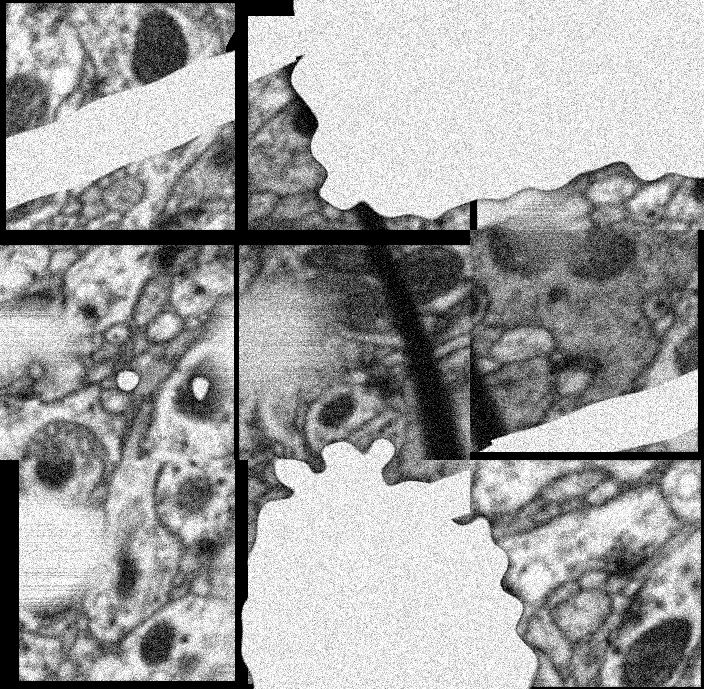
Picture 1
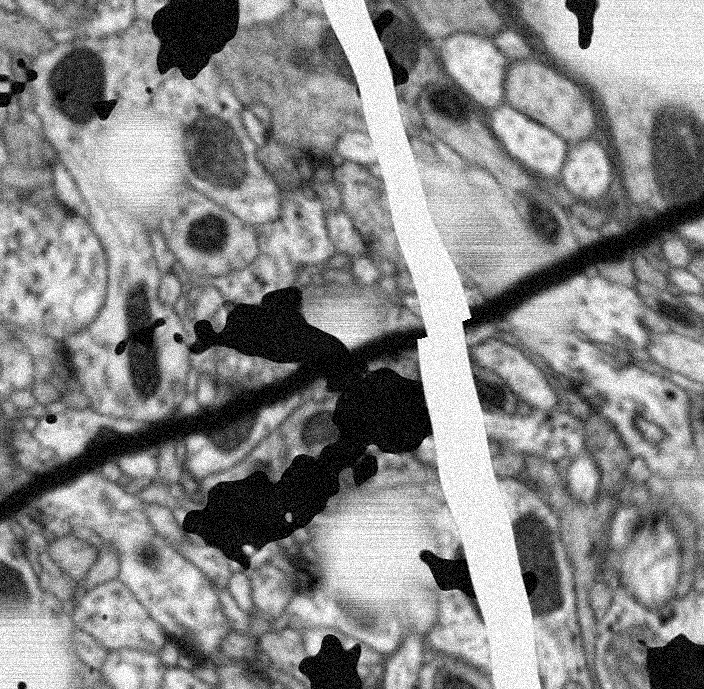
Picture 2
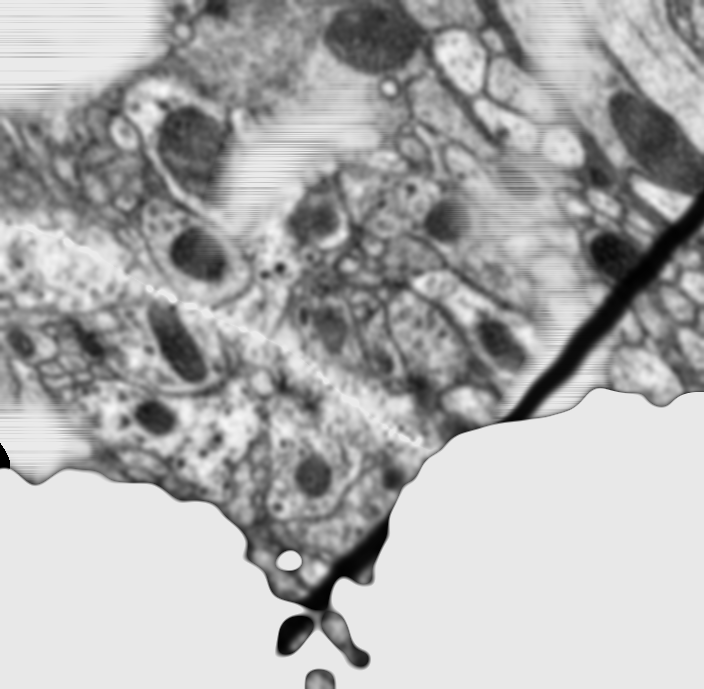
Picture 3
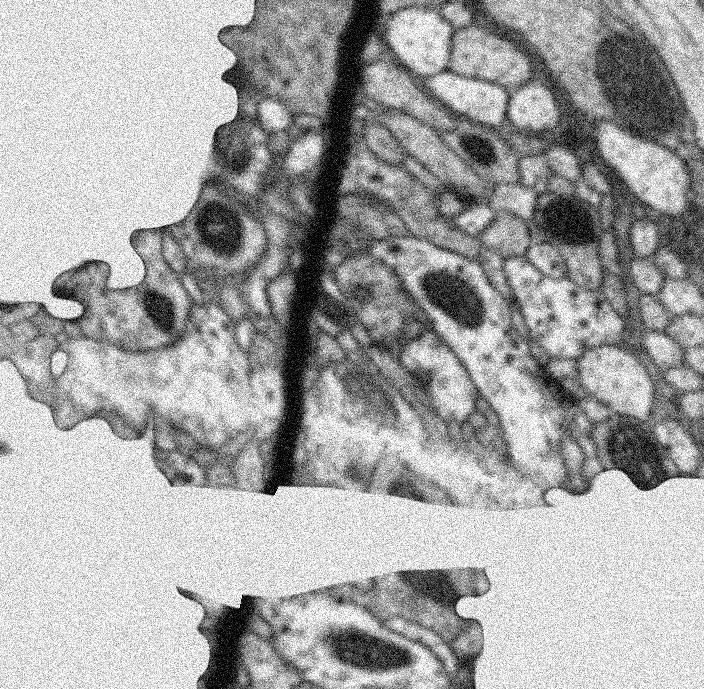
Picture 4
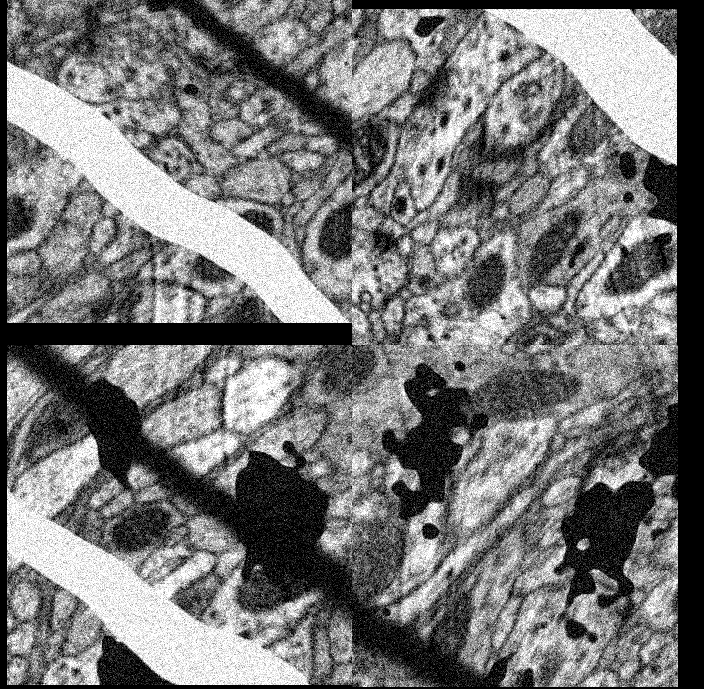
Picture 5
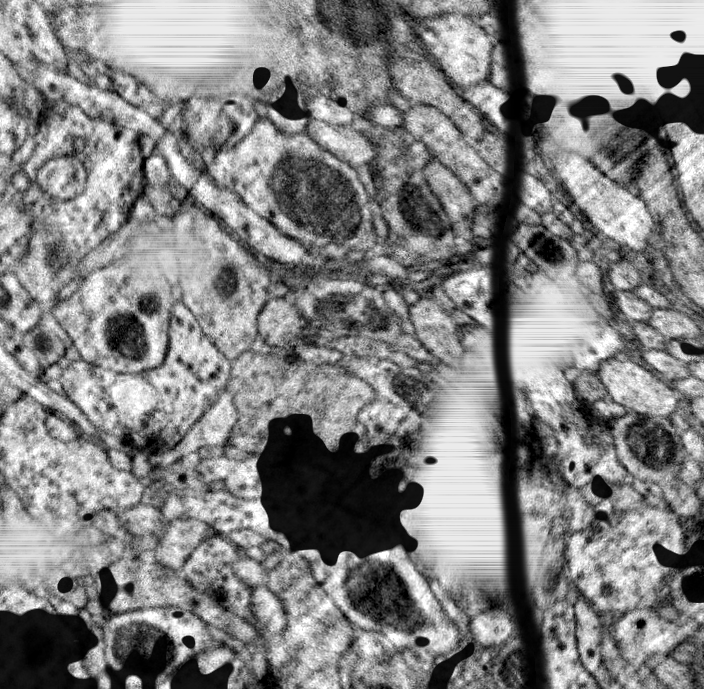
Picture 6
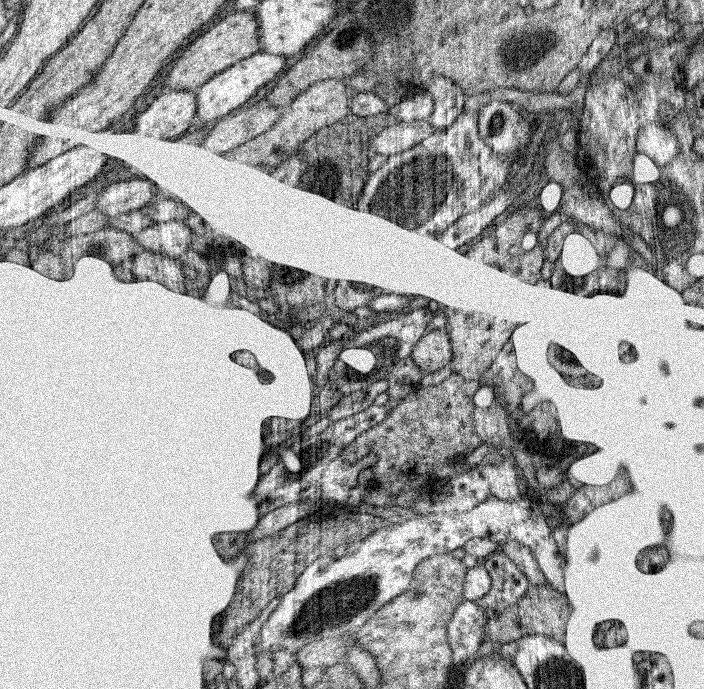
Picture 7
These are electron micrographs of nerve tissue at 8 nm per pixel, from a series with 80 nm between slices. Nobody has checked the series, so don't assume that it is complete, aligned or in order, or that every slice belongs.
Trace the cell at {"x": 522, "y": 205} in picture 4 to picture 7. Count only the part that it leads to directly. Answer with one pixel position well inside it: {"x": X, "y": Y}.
{"x": 168, "y": 239}

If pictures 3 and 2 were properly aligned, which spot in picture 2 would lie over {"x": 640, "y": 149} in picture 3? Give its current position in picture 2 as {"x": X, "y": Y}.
{"x": 661, "y": 171}

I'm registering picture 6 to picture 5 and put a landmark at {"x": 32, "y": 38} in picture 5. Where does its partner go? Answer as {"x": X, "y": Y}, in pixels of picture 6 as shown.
{"x": 360, "y": 425}

